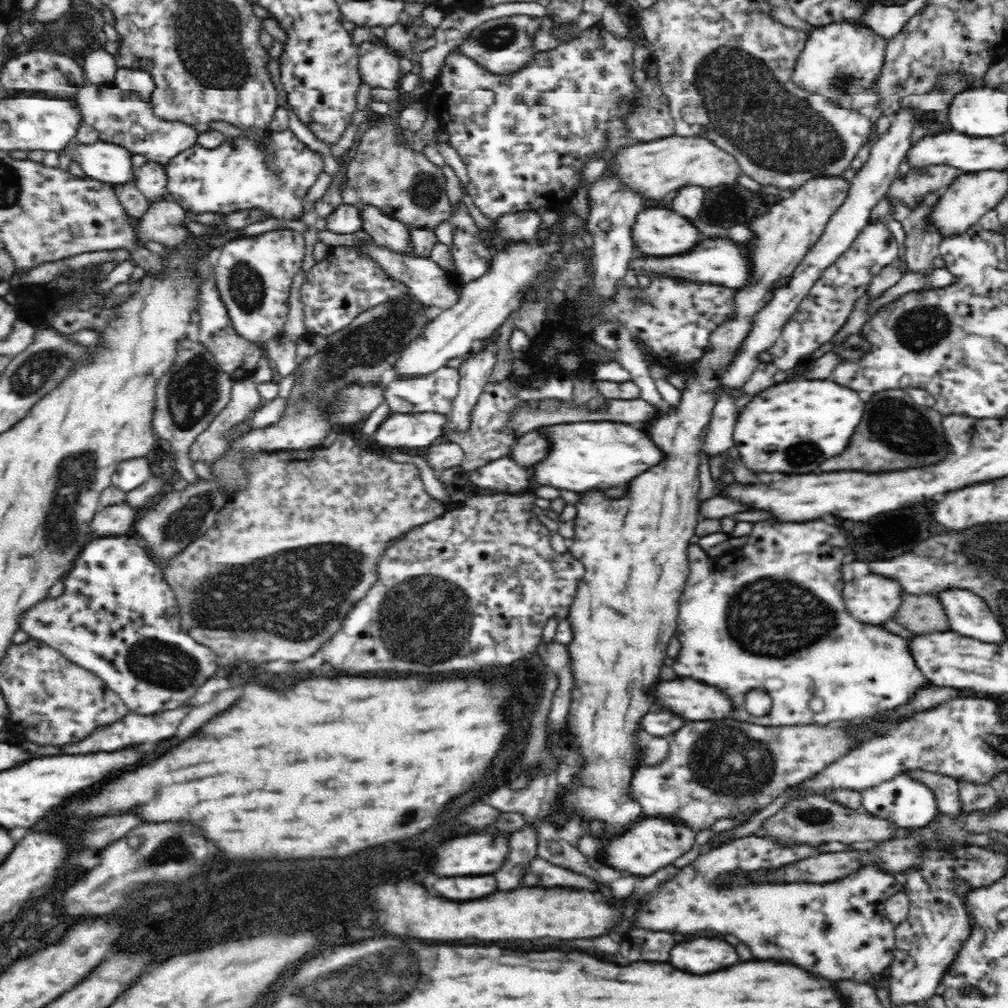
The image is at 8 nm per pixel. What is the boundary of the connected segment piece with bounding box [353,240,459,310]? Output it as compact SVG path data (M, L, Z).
M356 240L353 248L370 260L373 260L388 276L402 282L407 288L407 292L418 302L424 302L425 305L434 305L446 310L456 302L459 297L459 290L452 290L451 286L445 282L445 272L429 258L420 258L410 253L404 253L390 249L388 246L381 246L370 240L370 244L363 240Z

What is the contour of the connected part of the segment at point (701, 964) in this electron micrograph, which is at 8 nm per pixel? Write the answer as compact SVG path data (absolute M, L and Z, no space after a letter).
M696 938L688 942L678 942L670 950L668 960L678 970L684 970L690 974L708 974L736 964L738 956L728 942Z

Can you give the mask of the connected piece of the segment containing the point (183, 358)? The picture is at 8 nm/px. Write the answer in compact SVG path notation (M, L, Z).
M189 339L180 342L180 350L178 350L178 358L176 364L163 378L160 378L158 386L156 386L156 404L154 404L153 426L158 432L160 439L166 440L170 444L172 450L173 470L176 470L187 482L194 482L198 475L193 468L193 460L189 454L189 448L194 442L194 438L200 434L214 420L214 416L224 408L224 405L230 398L232 383L236 382L229 374L226 374L211 357L211 354L196 341Z

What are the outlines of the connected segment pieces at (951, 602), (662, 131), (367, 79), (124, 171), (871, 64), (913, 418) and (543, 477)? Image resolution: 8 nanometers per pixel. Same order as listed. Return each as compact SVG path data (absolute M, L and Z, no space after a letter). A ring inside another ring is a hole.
M948 588L936 594L947 618L949 629L982 642L1002 642L1006 632L988 603L964 588Z
M647 44L637 46L634 54L634 79L641 88L641 96L639 97L639 108L634 114L628 116L628 129L630 135L634 137L636 142L648 142L657 138L664 138L668 135L675 134L675 120L669 108L669 99L663 94L659 81L658 65L656 65L656 57L652 54Z
M382 38L374 41L364 41L360 46L360 75L362 82L370 88L397 89L397 80L400 78L400 56L390 50L390 46Z
M75 138L62 150L80 164L86 176L115 186L132 182L134 166L131 152L123 146L106 141L81 143Z
M848 22L824 29L815 28L796 62L792 79L813 94L829 96L844 108L858 111L865 107L875 107L878 97L872 93L871 86L883 65L886 41L866 26Z
M882 390L870 396L870 400L864 404L864 418L854 428L854 434L850 436L850 444L844 448L842 454L836 454L820 464L824 472L832 470L888 470L888 466L922 466L928 462L936 462L940 454L946 454L946 442L942 432L941 414L935 408L920 406L906 390Z
M580 420L550 423L536 428L536 431L550 445L548 456L530 468L531 480L536 486L552 486L572 492L584 492L592 486L600 486L600 482L612 482L612 486L616 486L616 482L628 482L632 474L640 474L662 460L660 451L648 442L648 434L640 434L640 430L621 422Z

